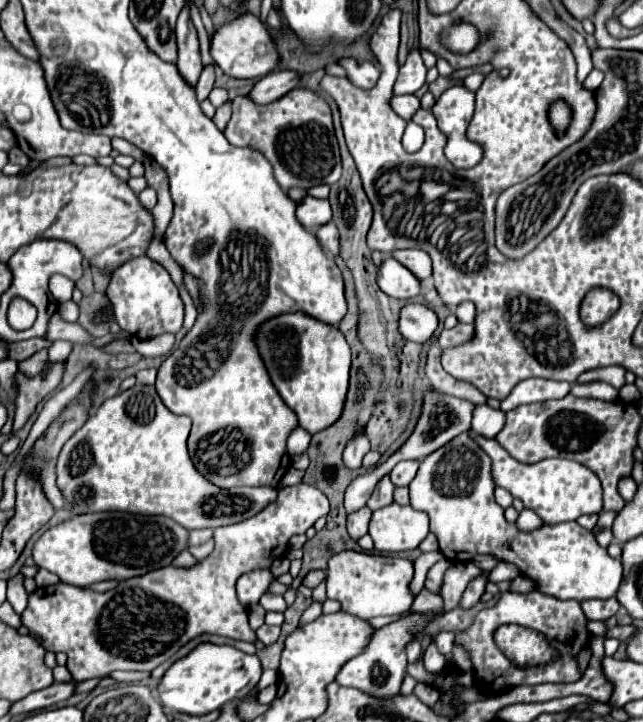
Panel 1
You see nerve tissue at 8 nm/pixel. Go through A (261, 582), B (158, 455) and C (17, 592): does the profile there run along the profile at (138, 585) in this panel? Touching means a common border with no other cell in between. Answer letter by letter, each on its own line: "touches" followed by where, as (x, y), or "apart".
A: touches (237, 581)
B: touches (251, 515)
C: touches (26, 604)

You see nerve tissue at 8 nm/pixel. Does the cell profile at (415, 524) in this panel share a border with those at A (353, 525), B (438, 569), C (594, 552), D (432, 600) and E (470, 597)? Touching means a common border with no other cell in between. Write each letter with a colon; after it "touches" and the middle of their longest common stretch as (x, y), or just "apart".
A: touches (369, 521)
B: apart
C: touches (422, 511)
D: apart
E: apart

